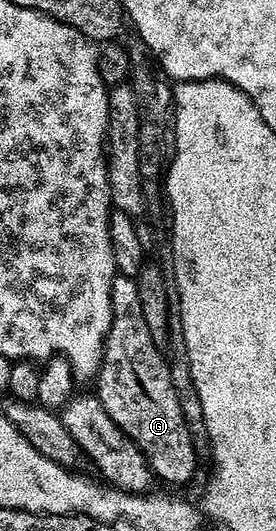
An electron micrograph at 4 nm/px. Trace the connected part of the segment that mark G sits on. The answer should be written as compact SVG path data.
M116 275L112 280L112 325L94 392L106 414L139 446L153 473L168 484L184 484L195 474L198 457L168 365L165 353L150 334L150 326L146 326L135 279Z

